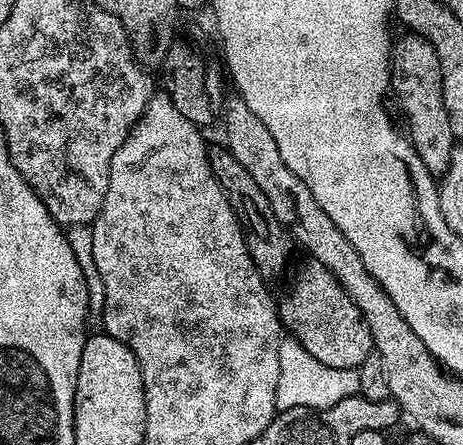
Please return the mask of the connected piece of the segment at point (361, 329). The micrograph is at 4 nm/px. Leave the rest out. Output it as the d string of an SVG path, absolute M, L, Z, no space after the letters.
M310 259L304 260L304 262L303 270L292 279L287 294L283 298L280 296L277 301L279 320L283 322L284 330L290 336L295 337L297 343L301 343L301 347L305 347L305 351L309 351L309 355L313 355L321 363L325 363L325 367L358 369L359 364L373 352L373 346L369 327L365 323L357 303L353 303L353 299L349 297L345 287L341 287L339 280L328 269L316 265Z

